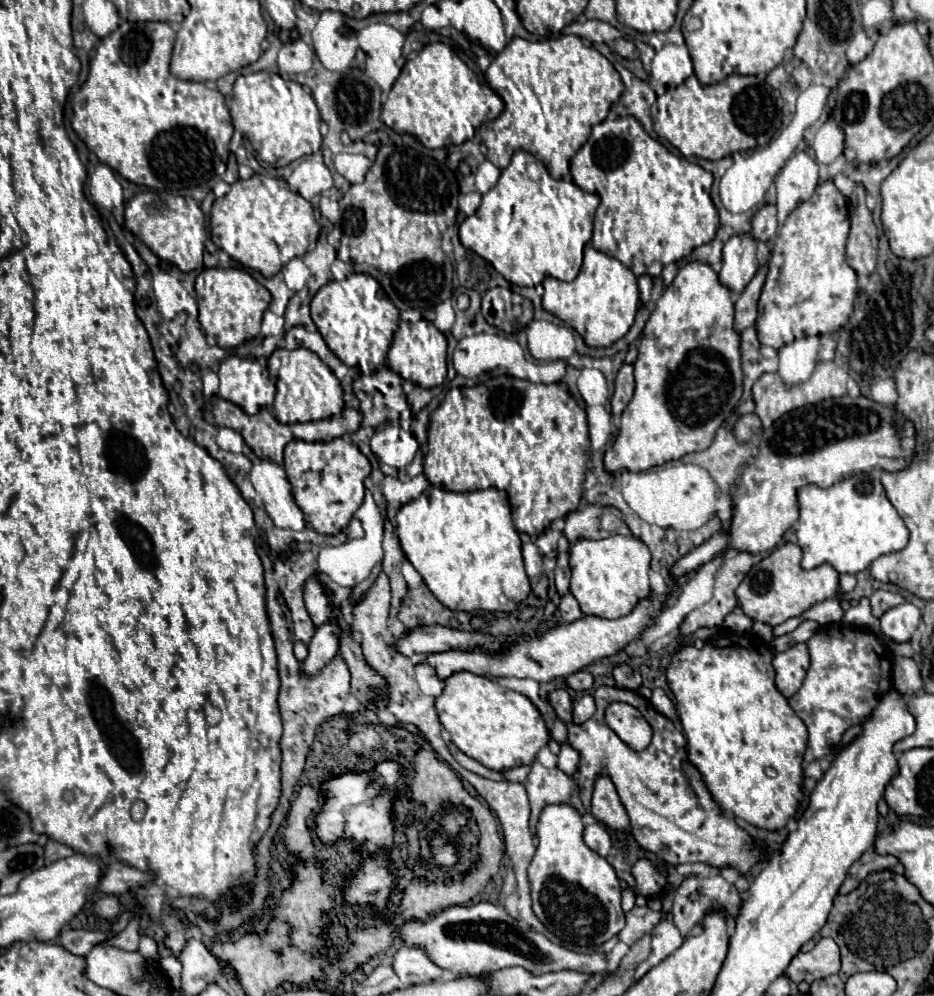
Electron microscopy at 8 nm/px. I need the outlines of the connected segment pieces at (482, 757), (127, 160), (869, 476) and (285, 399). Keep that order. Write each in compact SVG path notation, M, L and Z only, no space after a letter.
M462 670L446 678L444 690L436 698L436 710L442 726L450 732L452 742L466 756L498 772L504 768L532 764L536 752L550 740L542 714L524 694L502 688L494 680L474 672Z
M122 22L118 26L118 30L114 30L108 38L100 40L100 46L96 48L94 58L90 60L90 72L86 82L80 86L80 90L72 96L72 128L74 132L84 140L84 144L98 156L98 160L102 164L108 164L114 172L118 172L122 178L140 184L140 186L148 186L154 190L182 190L182 188L194 188L200 184L206 184L210 178L214 176L222 176L226 170L226 160L230 154L230 138L232 138L232 118L230 112L224 104L224 96L218 90L208 90L202 82L186 82L180 80L176 76L170 74L168 66L170 66L170 54L172 54L172 46L174 46L174 30L166 24L166 22Z
M876 472L854 474L852 478L844 478L830 488L820 488L816 484L808 484L798 490L798 508L800 518L796 526L798 546L802 548L802 568L810 570L820 564L832 564L840 574L858 574L866 570L878 556L898 552L908 544L908 528L898 516L896 508L886 498L886 492L880 484Z
M296 348L296 350L280 350L280 372L276 380L276 400L274 400L274 416L282 424L294 422L310 422L310 420L324 420L330 416L340 414L344 408L342 386L334 372L310 350Z

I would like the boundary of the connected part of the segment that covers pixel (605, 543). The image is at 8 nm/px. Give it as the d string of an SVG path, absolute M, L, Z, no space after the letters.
M610 536L602 540L580 538L570 548L570 592L584 614L600 618L622 618L634 610L640 598L650 596L650 550L644 542L628 536Z

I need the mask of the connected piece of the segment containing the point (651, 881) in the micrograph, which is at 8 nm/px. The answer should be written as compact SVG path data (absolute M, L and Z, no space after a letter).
M640 858L632 866L632 876L636 880L634 894L644 898L656 898L662 894L662 888L666 884L666 876L646 858Z

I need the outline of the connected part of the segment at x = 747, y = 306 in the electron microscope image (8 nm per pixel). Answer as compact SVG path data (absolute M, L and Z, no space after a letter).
M770 254L766 256L764 264L758 268L756 276L748 282L748 286L742 290L742 296L738 298L736 302L736 320L734 320L734 328L736 332L742 332L744 328L748 326L754 326L756 322L756 304L758 304L758 298L760 298L760 290L764 286L764 280L766 280L766 268L768 268L768 260L770 260Z

